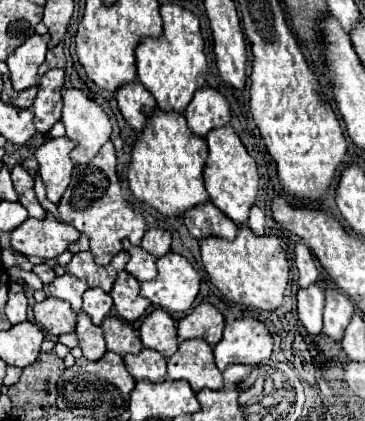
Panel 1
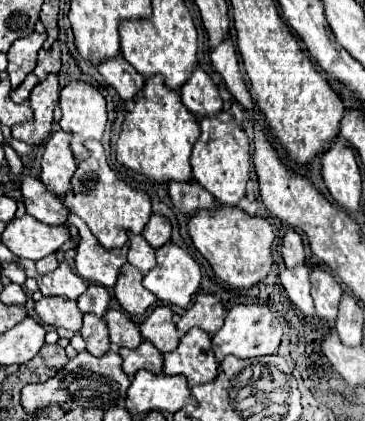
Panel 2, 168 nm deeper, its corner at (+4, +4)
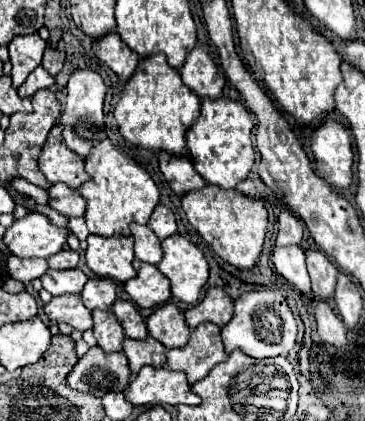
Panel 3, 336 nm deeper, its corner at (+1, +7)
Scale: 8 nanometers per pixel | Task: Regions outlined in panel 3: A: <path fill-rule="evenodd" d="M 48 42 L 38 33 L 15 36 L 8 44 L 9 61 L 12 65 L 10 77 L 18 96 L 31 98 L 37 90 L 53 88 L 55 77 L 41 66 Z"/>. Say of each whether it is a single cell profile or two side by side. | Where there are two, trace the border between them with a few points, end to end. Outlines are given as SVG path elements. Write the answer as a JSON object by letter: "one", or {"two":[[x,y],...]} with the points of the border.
{"A":{"two":[[40,66],[38,65],[16,88]]}}

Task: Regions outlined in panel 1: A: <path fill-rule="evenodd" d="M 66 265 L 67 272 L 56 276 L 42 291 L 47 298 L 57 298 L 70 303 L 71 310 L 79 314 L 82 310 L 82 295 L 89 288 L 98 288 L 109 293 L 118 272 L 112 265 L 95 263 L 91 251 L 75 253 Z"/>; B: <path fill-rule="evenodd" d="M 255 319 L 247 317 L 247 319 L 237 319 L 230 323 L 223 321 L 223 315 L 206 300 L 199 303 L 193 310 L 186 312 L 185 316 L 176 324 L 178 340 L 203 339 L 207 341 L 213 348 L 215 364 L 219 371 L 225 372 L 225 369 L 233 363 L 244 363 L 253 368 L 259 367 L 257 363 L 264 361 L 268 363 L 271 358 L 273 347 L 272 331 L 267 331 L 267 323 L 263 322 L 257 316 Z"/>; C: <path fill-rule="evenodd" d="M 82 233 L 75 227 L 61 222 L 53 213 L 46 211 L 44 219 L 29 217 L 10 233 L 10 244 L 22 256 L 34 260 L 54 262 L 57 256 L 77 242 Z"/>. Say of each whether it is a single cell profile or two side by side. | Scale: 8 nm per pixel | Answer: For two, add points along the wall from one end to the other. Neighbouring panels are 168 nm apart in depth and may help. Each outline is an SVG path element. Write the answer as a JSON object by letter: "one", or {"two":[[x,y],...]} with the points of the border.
{"A":{"two":[[66,273],[81,278],[90,287]]},"B":{"two":[[227,321],[223,327],[221,337],[213,348]]},"C":"one"}

